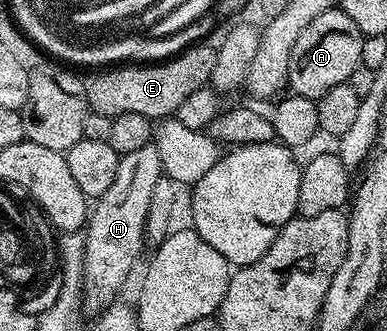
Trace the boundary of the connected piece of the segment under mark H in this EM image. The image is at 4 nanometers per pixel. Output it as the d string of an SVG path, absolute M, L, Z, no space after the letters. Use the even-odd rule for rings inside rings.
M148 143L119 159L112 186L93 201L84 229L86 245L82 259L84 296L89 303L91 300L102 306L112 298L110 296L115 297L131 269L132 260L143 255L142 244L147 243L145 218L151 205L152 190L162 175L160 154L153 143Z

